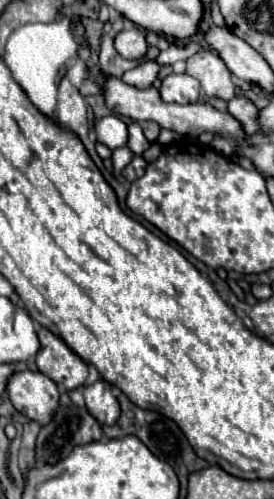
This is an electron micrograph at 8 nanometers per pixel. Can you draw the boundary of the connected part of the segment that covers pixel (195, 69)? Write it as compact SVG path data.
M200 51L188 57L186 73L200 81L200 87L208 97L220 97L230 101L236 95L228 67L212 51Z

